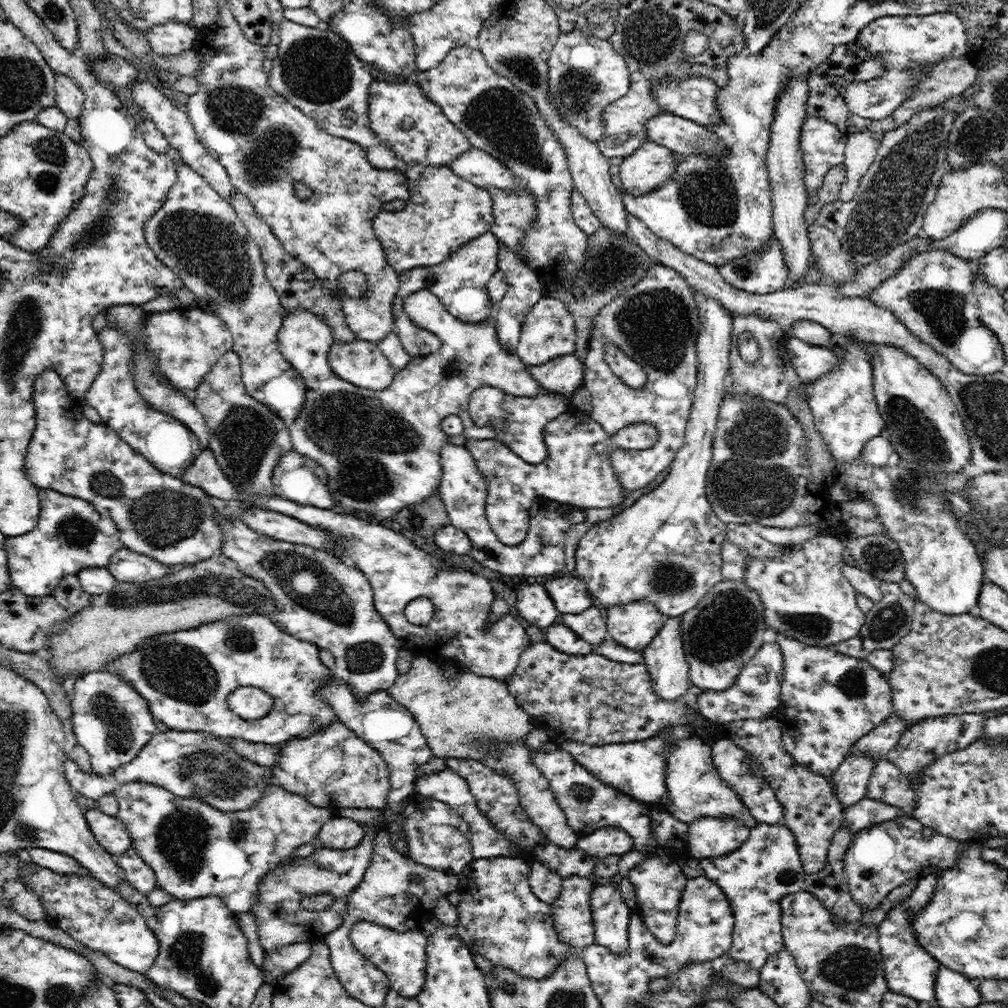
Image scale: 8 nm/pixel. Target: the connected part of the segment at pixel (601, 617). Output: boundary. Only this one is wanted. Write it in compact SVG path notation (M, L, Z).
M593 604L584 612L578 614L560 615L558 622L571 628L578 636L591 644L591 652L599 653L599 644L607 633L607 622L604 611Z

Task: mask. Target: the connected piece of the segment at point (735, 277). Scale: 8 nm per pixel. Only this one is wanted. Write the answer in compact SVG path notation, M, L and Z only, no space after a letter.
M775 236L763 253L750 255L750 252L719 268L720 275L728 284L749 292L766 295L786 288L789 276L785 266L782 246Z

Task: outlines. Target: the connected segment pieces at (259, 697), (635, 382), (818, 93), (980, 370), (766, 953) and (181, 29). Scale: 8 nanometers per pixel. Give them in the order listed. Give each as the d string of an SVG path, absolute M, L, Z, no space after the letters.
M254 686L236 688L226 701L230 711L243 720L258 720L266 716L273 706L272 695Z
M606 342L604 358L613 374L630 388L644 388L647 382L646 372L634 362L619 346Z
M858 41L848 44L840 44L834 48L830 56L816 66L814 70L810 70L807 76L807 83L810 94L807 100L807 116L820 117L838 127L840 132L848 135L850 132L864 132L870 130L870 122L872 120L864 120L858 115L854 115L844 100L842 90L853 85L857 81L867 81L884 72L883 64L878 56L872 56L865 48L862 48Z
M932 248L928 252L910 256L902 264L902 270L898 270L879 287L873 288L866 298L870 303L894 313L914 336L944 355L950 365L960 372L978 376L995 374L1001 372L1005 366L1004 351L998 337L980 320L979 305L973 291L974 278L973 263L961 260L948 250Z
M757 823L746 842L730 855L699 859L706 877L713 880L730 901L734 915L729 957L748 968L761 970L766 961L784 949L781 933L781 900L804 888L806 871L793 832L783 823Z
M166 22L158 24L146 33L151 48L163 56L176 56L184 50L192 49L199 36L198 29L190 22Z

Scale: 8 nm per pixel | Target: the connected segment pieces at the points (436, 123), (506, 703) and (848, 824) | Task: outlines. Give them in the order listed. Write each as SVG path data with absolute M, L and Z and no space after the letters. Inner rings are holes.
M373 80L369 90L369 123L377 140L387 144L408 164L448 167L471 147L466 135L450 122L442 108L426 96L417 82Z
M420 656L414 658L408 672L398 675L388 692L392 698L396 699L403 707L406 707L414 716L414 720L420 726L421 734L425 737L434 757L479 760L488 770L508 774L511 780L516 782L522 809L532 819L532 823L540 827L540 831L546 835L548 843L563 848L576 847L580 836L568 825L564 811L560 808L550 790L549 781L542 775L541 770L533 764L530 749L524 747L526 734L530 734L533 730L533 722L530 721L530 716L516 702L514 696L510 695L504 681L489 676L478 676L468 671L460 671L458 676L446 678L440 664L430 660L428 656Z
M866 796L843 810L842 825L855 835L863 828L892 820L900 815L898 807Z

